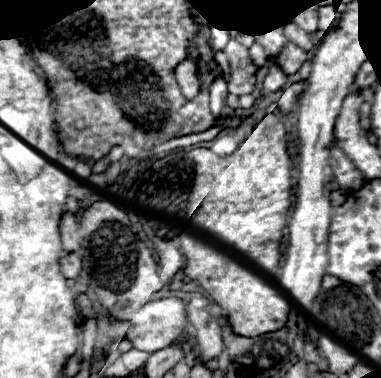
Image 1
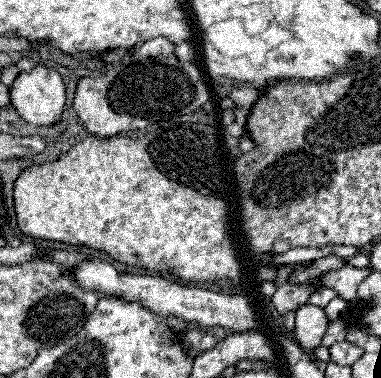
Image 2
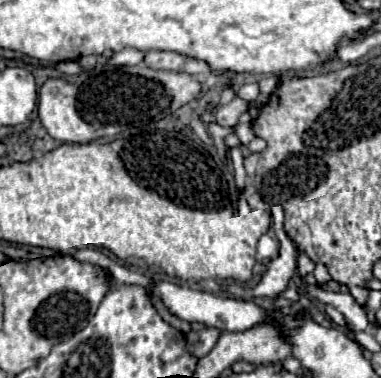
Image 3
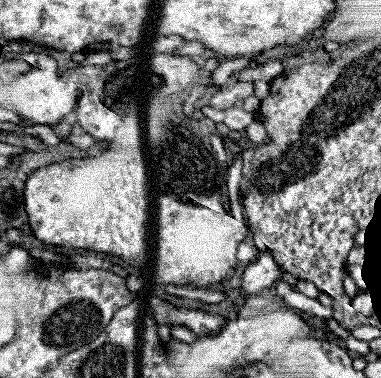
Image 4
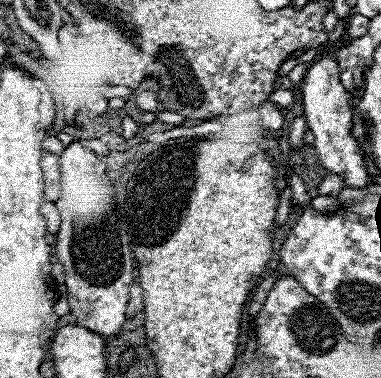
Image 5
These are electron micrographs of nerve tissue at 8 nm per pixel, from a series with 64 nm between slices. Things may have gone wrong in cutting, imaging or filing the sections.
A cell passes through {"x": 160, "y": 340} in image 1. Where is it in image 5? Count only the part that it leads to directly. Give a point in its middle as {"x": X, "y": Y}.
{"x": 78, "y": 353}

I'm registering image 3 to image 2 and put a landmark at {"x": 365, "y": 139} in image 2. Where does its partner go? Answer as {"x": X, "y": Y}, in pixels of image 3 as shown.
{"x": 360, "y": 140}

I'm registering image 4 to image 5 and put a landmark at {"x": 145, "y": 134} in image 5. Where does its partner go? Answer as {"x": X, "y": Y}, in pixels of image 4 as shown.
{"x": 222, "y": 135}

